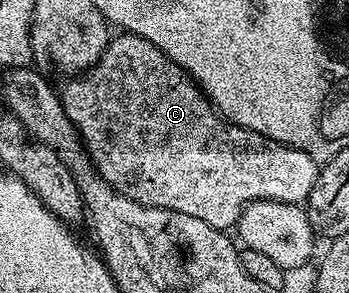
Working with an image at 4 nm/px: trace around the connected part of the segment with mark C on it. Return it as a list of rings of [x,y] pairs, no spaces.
[[[120,34],[117,37],[117,40],[116,37],[109,39],[108,48],[101,54],[99,62],[93,64],[83,74],[69,79],[72,81],[64,89],[61,87],[58,92],[61,106],[64,107],[70,122],[74,122],[80,139],[84,142],[84,148],[88,152],[89,158],[92,159],[92,165],[96,168],[96,173],[114,191],[142,206],[154,206],[162,210],[178,210],[182,214],[190,214],[190,218],[202,218],[202,222],[221,230],[231,229],[239,220],[245,206],[253,204],[255,200],[274,200],[299,205],[303,205],[307,201],[310,190],[314,190],[314,182],[321,169],[321,165],[313,156],[297,148],[292,148],[288,144],[272,140],[260,132],[241,128],[239,124],[229,122],[216,111],[212,101],[200,91],[199,87],[189,79],[186,73],[175,62],[168,59],[166,54],[162,54],[162,50],[158,50],[141,36]]]

